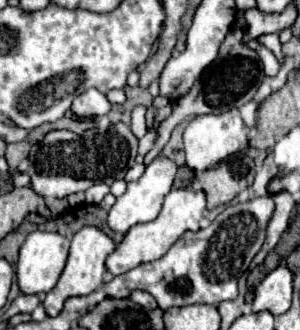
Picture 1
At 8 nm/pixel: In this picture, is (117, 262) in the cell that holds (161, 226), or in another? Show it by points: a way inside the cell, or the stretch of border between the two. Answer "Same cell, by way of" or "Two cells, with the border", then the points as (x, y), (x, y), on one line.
Same cell, by way of (138, 245)

